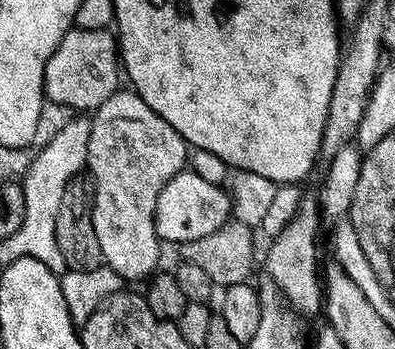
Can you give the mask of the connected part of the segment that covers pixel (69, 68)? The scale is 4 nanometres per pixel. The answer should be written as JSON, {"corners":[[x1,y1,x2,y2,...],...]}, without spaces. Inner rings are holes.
{"corners":[[77,26,69,28,46,62,45,97,51,103,53,100,64,108,77,108,77,113,88,114,104,105,106,98,121,91,121,88,122,65,117,37,108,30,88,30]]}

